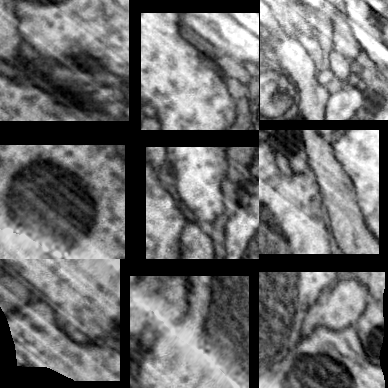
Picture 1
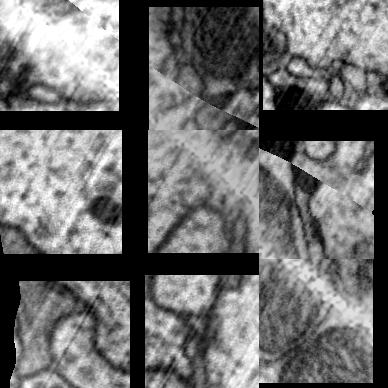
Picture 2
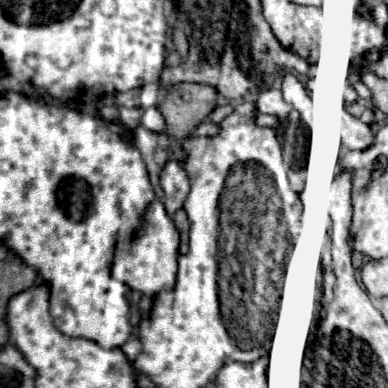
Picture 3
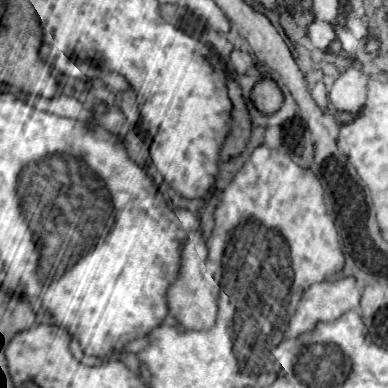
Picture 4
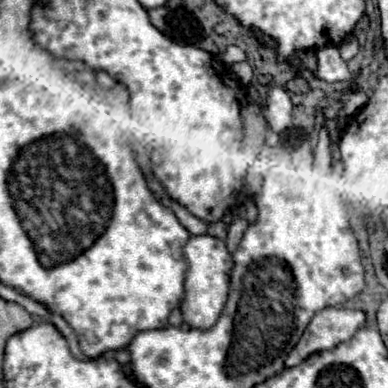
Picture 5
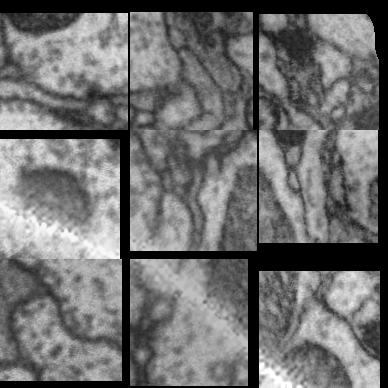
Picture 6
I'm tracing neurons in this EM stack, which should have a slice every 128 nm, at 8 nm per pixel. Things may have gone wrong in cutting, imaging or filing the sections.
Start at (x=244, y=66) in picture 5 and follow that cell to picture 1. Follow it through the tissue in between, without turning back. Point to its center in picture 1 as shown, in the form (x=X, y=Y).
(x=232, y=70)

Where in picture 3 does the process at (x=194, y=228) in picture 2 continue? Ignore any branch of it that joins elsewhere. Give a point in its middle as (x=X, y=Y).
(x=148, y=264)

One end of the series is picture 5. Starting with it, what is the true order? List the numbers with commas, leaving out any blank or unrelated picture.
5, 4, 1, 6, 3, 2

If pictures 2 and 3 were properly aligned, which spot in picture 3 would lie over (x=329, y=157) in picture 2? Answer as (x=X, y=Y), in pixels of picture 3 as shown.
(x=378, y=161)

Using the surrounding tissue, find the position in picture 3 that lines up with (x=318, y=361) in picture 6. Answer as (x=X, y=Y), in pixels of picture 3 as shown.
(x=352, y=354)

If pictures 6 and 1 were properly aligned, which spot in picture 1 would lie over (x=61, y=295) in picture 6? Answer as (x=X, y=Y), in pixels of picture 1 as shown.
(x=58, y=294)

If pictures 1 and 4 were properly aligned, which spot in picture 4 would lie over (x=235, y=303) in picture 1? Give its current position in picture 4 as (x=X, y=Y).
(x=245, y=279)

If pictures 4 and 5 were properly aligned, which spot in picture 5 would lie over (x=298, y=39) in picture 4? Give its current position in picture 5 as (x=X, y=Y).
(x=298, y=47)

